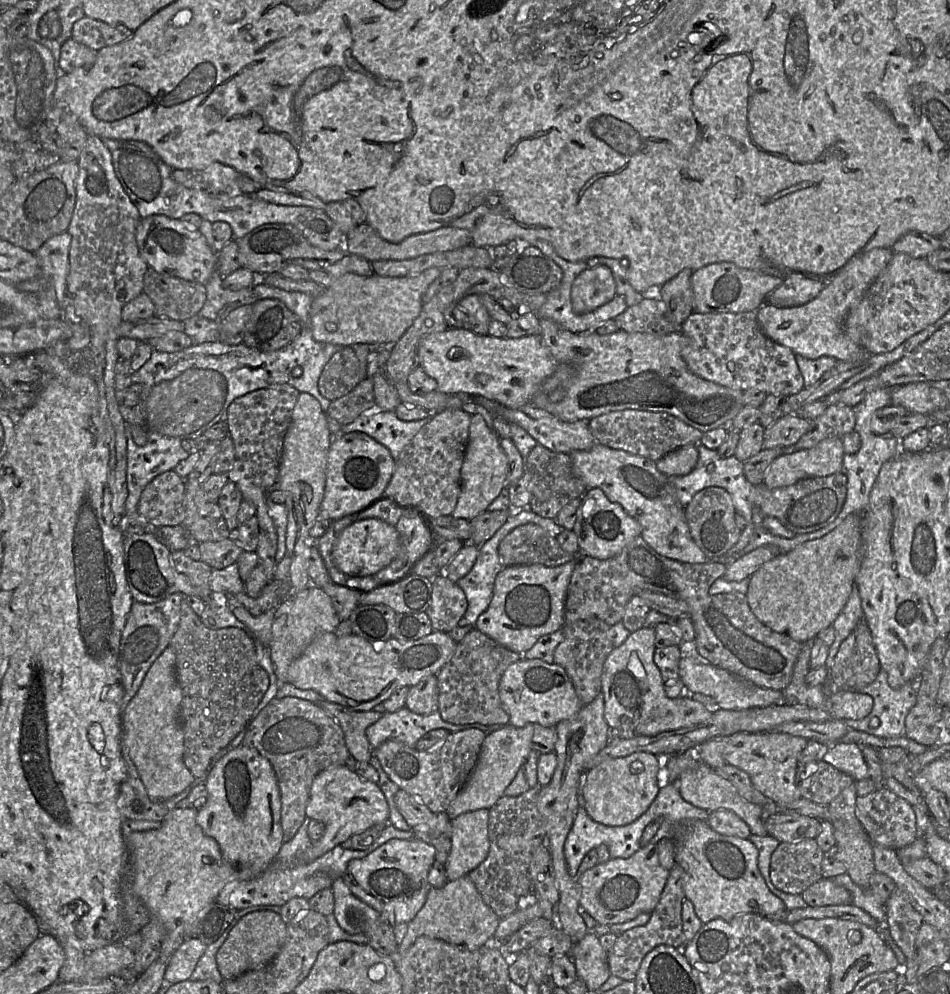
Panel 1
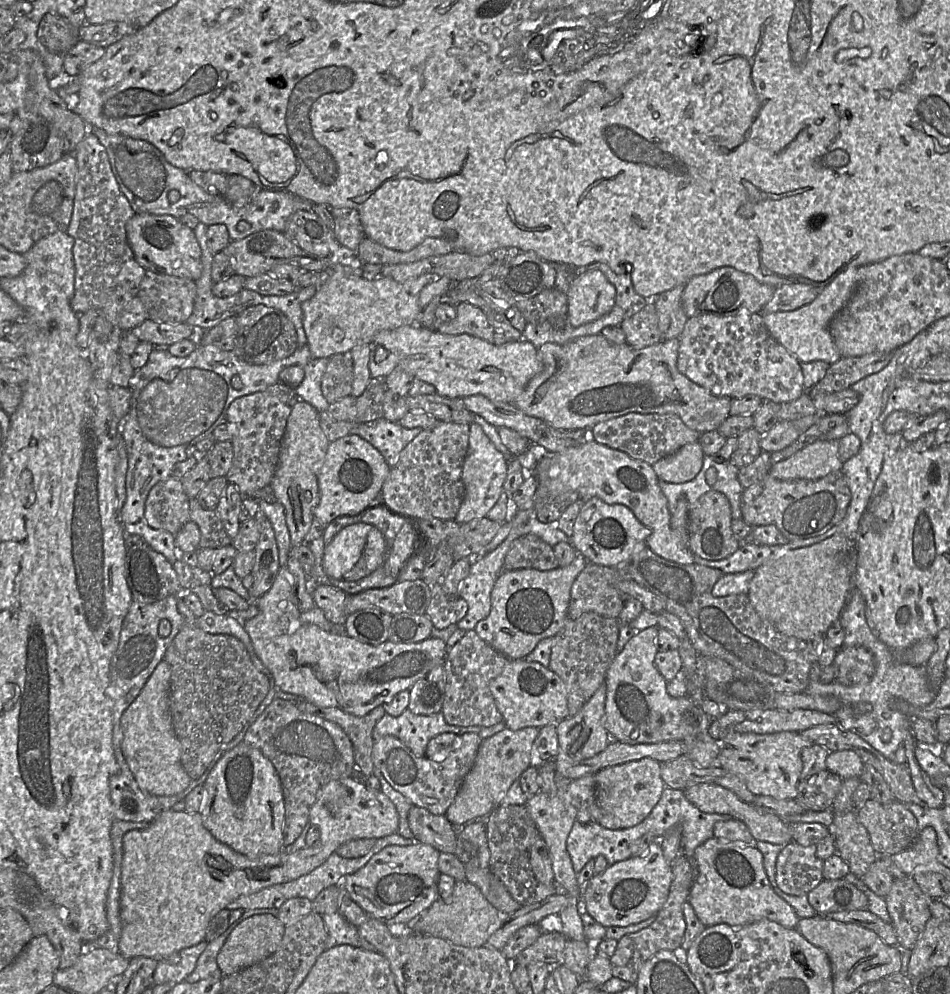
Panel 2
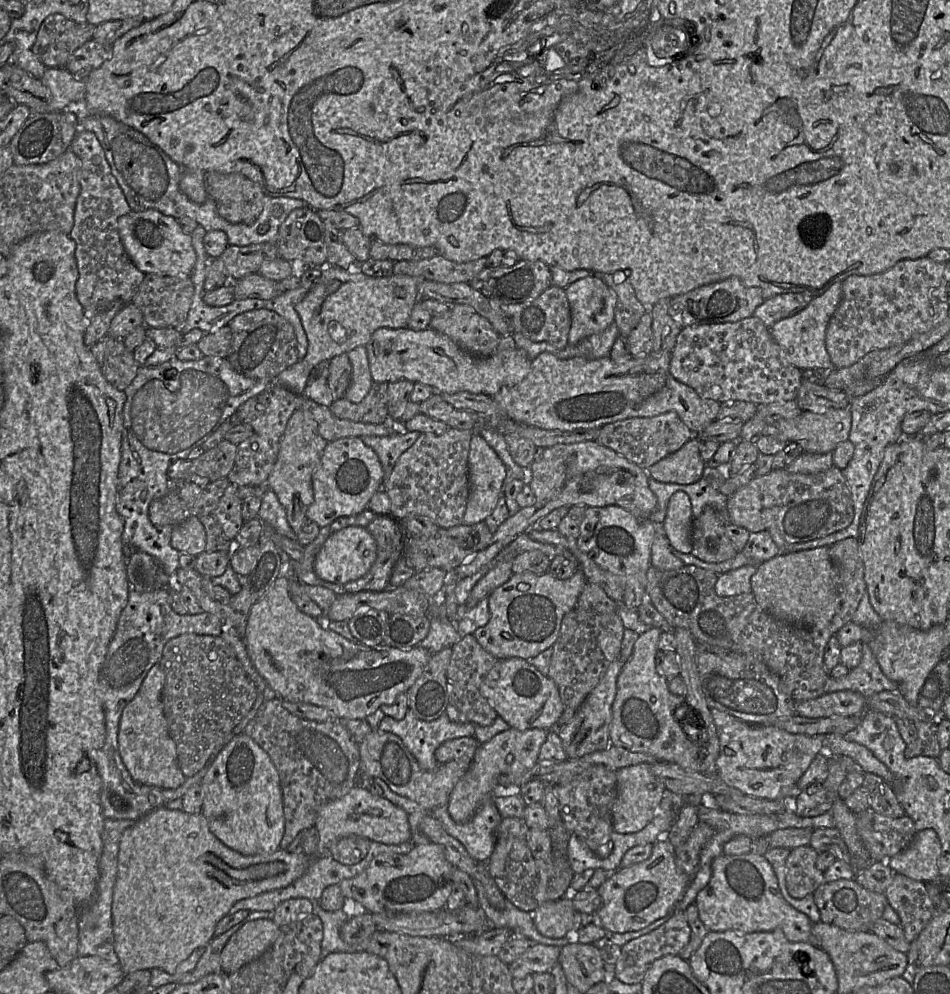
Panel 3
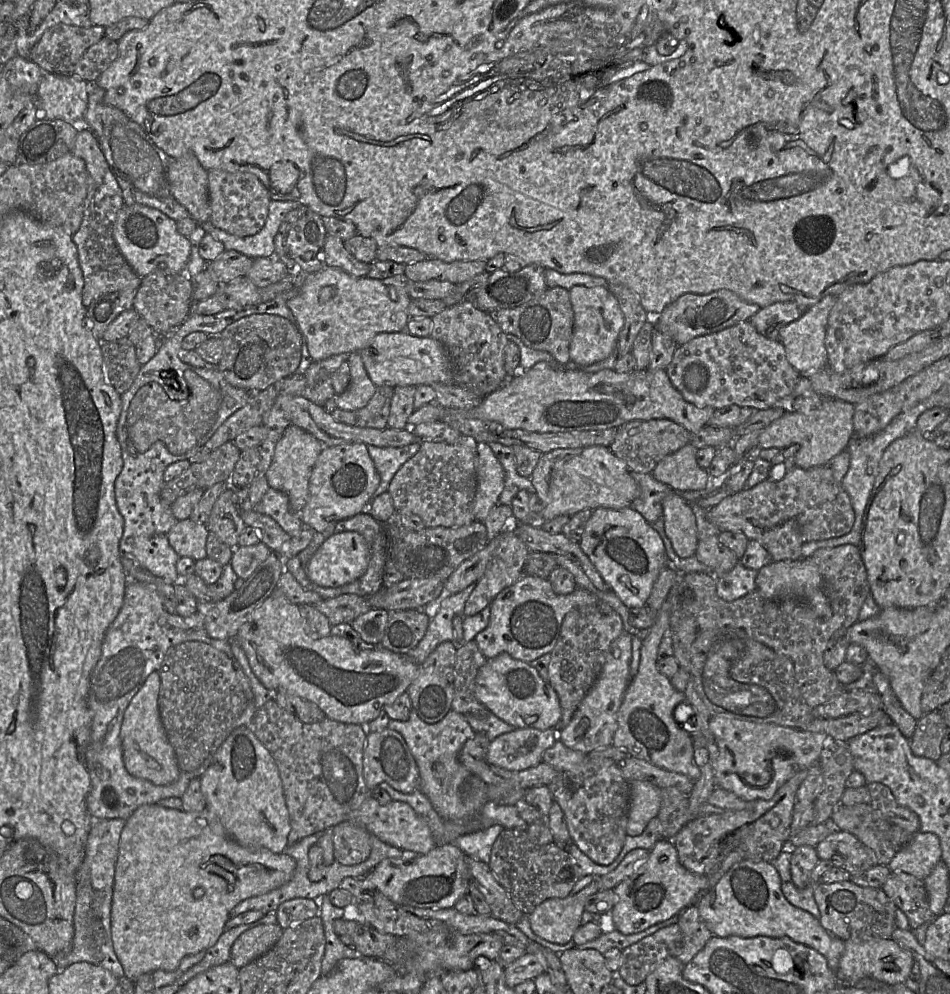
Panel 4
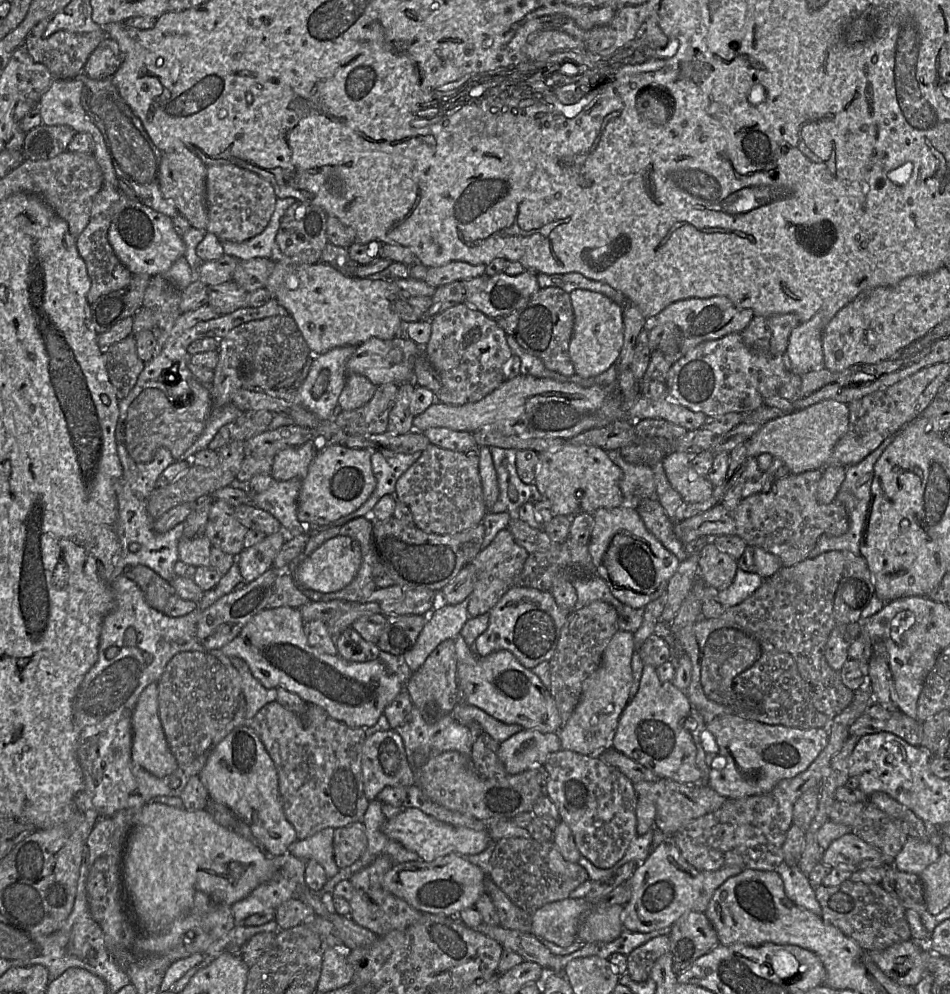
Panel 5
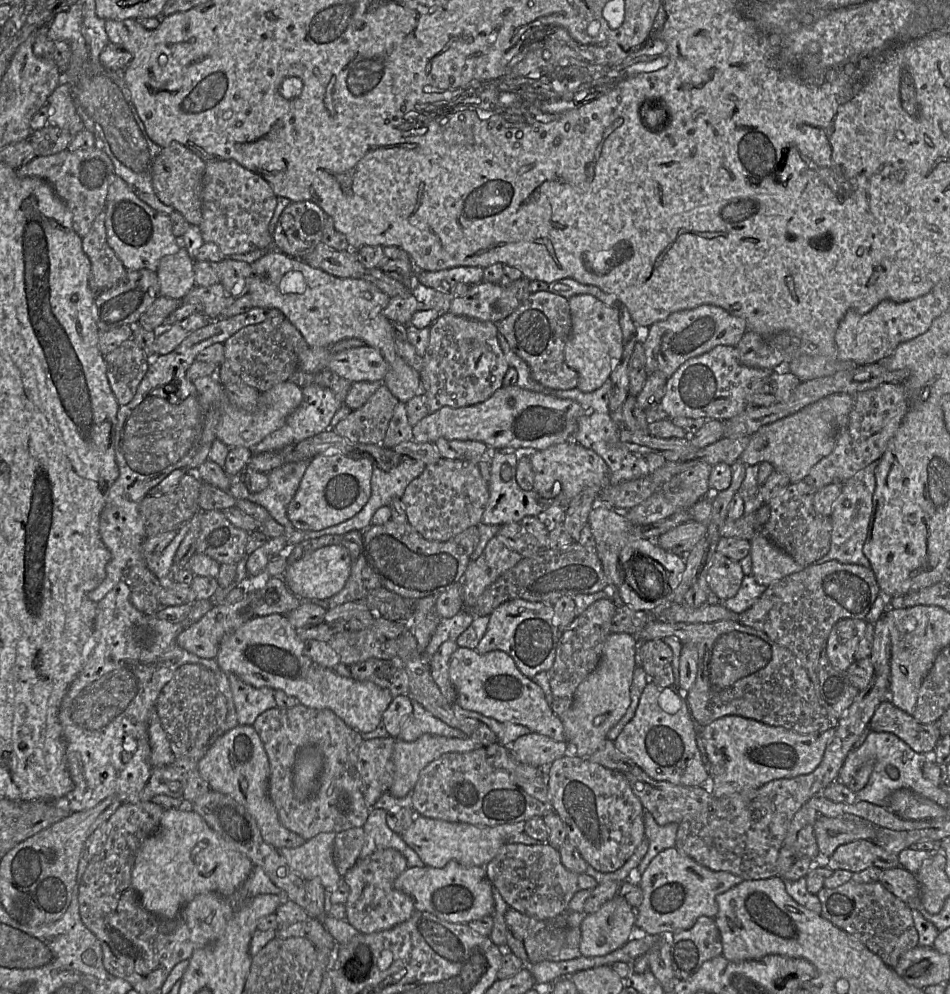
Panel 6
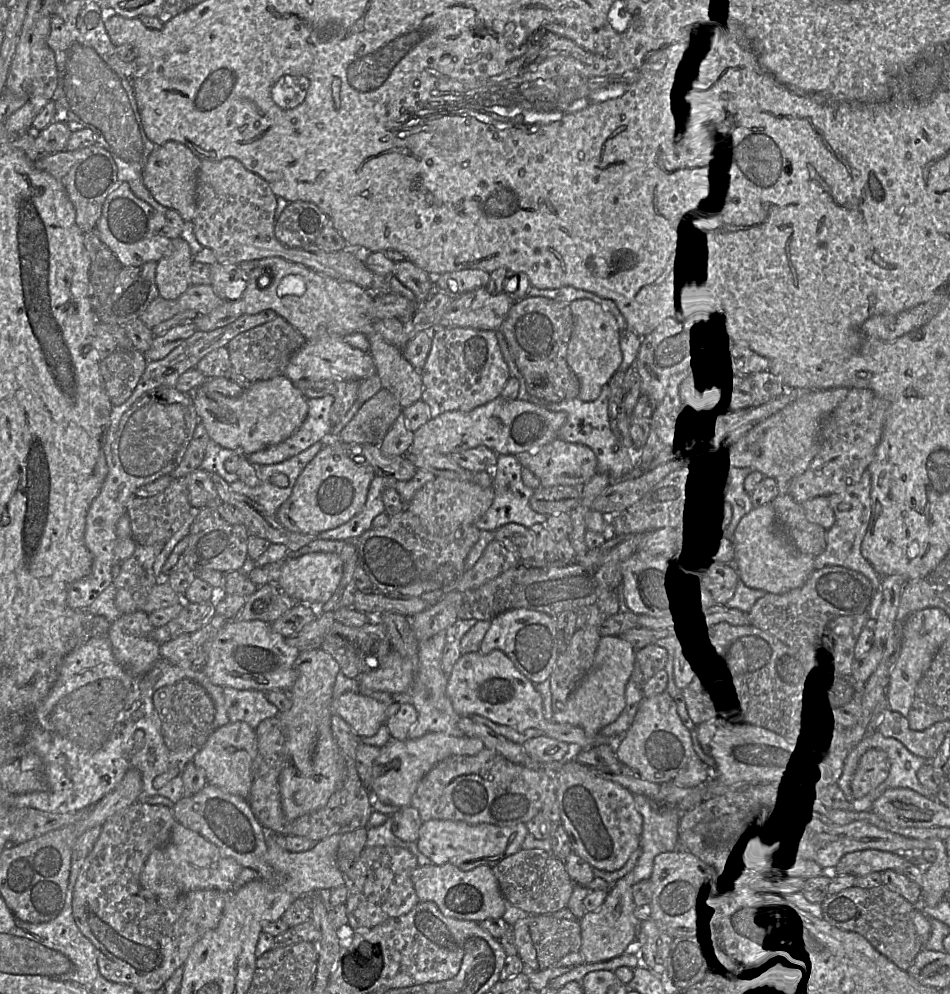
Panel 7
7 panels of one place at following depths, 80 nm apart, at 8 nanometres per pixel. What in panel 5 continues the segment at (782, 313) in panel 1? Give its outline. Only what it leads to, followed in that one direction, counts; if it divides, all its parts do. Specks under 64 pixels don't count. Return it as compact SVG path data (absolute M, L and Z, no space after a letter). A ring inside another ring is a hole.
M820 317L799 323L792 330L785 353L791 372L802 376L823 365L823 333L824 326Z

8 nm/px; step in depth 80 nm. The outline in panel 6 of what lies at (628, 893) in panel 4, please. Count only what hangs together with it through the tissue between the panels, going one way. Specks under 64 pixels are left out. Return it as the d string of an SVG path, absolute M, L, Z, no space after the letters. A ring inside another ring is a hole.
M676 847L658 853L641 876L642 903L635 908L636 933L669 937L690 929L700 916L715 918L716 897L744 881L726 871L712 871L684 855Z

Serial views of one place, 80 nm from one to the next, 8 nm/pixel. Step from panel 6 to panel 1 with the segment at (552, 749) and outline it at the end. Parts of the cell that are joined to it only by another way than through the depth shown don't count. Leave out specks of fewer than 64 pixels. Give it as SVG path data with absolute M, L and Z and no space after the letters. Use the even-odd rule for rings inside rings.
M507 724L496 731L487 733L476 765L456 798L446 809L447 816L454 819L465 812L483 808L490 809L504 795L505 789L512 782L518 770L525 764L532 750L533 733L533 724L527 724L521 728Z

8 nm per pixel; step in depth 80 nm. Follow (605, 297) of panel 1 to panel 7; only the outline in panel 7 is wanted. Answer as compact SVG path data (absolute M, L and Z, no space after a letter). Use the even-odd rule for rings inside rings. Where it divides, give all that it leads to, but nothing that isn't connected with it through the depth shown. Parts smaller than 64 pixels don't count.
M577 299L569 304L572 315L572 332L567 344L566 360L579 380L578 398L592 402L598 398L604 385L619 370L623 361L620 349L619 327L613 314L589 299Z

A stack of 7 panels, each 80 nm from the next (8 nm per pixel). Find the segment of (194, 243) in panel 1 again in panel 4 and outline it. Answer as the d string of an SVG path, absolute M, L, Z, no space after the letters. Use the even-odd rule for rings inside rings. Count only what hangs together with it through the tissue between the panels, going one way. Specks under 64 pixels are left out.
M124 205L117 214L113 237L126 262L141 278L153 272L180 274L186 271L191 243L178 232L175 220L155 208Z

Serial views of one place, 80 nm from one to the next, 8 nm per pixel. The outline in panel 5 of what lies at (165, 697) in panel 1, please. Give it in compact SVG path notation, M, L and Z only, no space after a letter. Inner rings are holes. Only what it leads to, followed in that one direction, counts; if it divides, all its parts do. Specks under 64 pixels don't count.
M158 683L149 684L140 694L132 714L131 758L135 765L158 778L172 774L178 763L166 740L158 711Z

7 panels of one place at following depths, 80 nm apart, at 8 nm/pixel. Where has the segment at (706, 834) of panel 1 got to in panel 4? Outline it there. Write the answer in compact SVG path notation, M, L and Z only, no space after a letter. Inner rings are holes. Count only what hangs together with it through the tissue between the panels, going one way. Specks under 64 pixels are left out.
M742 859L699 898L696 907L701 919L714 936L788 937L822 954L829 968L836 974L844 951L844 941L826 931L819 919L812 914L787 901L781 891L780 876L769 862Z

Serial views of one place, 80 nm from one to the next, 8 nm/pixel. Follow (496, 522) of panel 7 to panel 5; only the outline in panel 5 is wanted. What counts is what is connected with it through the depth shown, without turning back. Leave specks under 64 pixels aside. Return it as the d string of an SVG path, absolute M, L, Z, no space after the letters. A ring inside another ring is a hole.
M490 447L490 451L493 458L494 467L497 473L498 484L500 494L499 497L494 504L494 506L490 509L490 513L502 513L507 512L511 519L519 518L519 508L526 502L538 502L545 499L540 492L538 491L536 485L525 484L518 477L516 471L516 450L510 448L499 448L499 447ZM503 459L507 460L507 466L503 466Z

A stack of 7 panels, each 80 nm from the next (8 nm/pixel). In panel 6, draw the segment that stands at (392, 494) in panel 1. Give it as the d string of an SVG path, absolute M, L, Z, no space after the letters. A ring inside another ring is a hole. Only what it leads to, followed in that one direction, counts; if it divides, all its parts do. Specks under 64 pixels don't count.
M441 458L435 464L426 465L417 478L406 487L401 501L408 522L426 539L444 542L467 528L481 523L489 500L488 482L480 473L479 465L466 460Z

